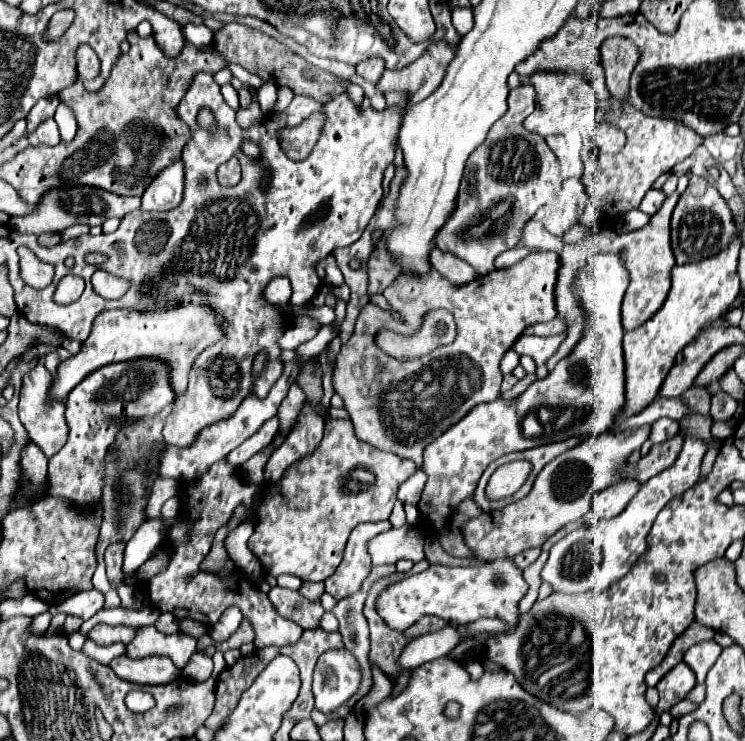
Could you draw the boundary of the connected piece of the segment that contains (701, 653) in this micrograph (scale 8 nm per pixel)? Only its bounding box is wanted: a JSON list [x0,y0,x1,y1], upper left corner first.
[684,641,722,683]

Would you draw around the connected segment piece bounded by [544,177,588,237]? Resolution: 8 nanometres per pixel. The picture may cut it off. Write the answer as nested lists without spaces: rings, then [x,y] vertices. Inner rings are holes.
[[[572,179],[564,185],[564,195],[556,197],[552,207],[550,207],[550,217],[544,219],[544,227],[556,235],[562,237],[562,233],[566,229],[570,229],[572,225],[578,223],[578,217],[584,211],[586,205],[586,191],[584,191],[584,183],[582,179]]]

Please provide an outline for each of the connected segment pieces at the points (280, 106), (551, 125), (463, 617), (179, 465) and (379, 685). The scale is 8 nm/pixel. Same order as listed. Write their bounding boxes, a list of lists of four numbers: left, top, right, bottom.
[[276,87,294,111],[524,73,598,157],[378,561,528,631],[158,363,300,481],[357,667,393,713]]

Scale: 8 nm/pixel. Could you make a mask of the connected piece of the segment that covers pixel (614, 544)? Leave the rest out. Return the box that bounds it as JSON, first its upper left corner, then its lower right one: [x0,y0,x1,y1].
[542,437,706,593]

